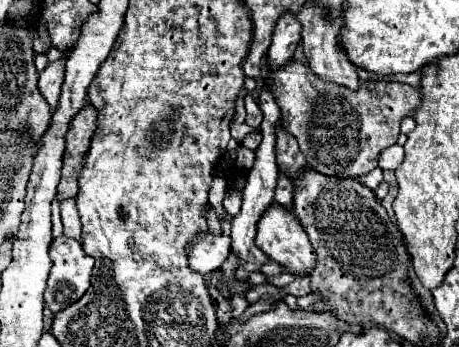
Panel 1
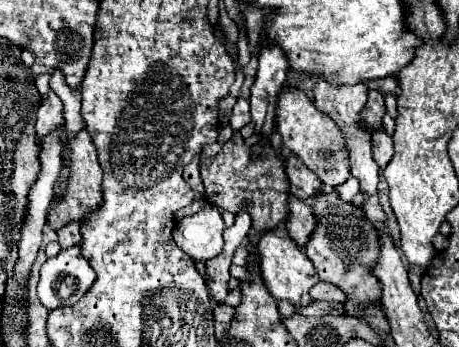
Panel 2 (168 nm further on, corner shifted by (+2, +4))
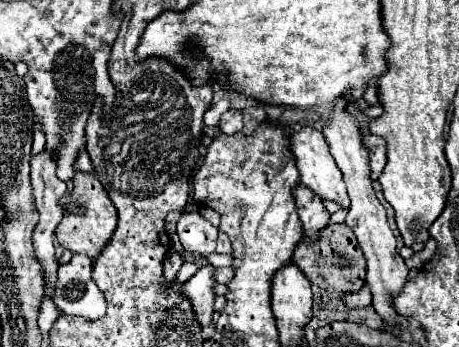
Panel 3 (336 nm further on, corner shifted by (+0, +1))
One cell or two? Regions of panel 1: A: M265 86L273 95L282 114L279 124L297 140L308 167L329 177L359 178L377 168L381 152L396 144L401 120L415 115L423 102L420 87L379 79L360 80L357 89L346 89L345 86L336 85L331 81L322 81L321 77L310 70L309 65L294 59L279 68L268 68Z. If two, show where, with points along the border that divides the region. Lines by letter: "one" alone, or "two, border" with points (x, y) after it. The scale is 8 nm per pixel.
A: one

